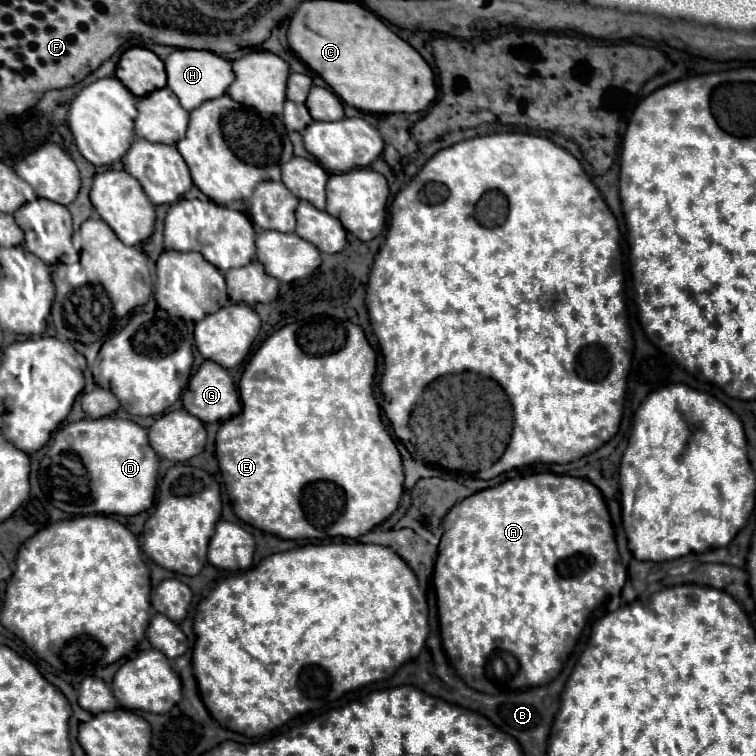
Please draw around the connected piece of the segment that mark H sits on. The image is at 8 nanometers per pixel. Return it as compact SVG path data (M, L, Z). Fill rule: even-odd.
M175 49L165 59L167 69L167 87L177 95L181 107L187 111L193 111L203 101L217 99L227 93L227 87L233 83L235 75L231 69L231 63L211 51L193 51L193 49Z

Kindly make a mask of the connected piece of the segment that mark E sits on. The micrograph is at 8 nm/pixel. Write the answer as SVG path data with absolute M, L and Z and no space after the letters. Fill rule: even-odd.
M317 317L303 323L291 323L281 327L259 347L259 351L253 355L239 381L243 411L239 417L235 417L235 421L231 419L219 427L215 441L217 443L215 455L219 461L225 491L233 503L235 515L239 515L241 521L261 531L273 533L281 539L323 539L323 537L357 539L369 533L375 525L383 523L389 515L393 515L393 511L399 507L399 499L403 493L403 465L393 439L385 431L380 406L373 397L373 375L375 375L375 351L367 343L363 329L349 321L343 323L331 317Z

